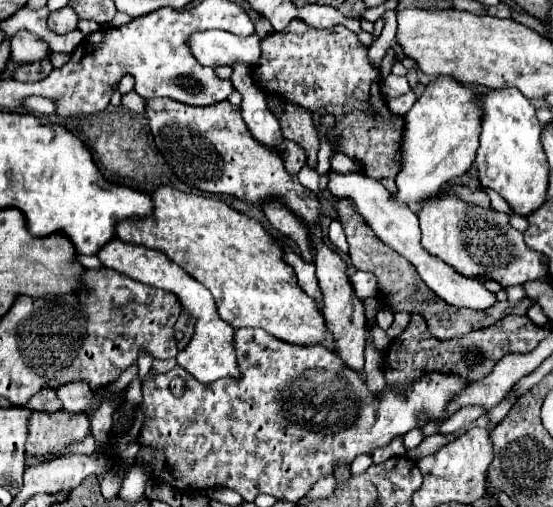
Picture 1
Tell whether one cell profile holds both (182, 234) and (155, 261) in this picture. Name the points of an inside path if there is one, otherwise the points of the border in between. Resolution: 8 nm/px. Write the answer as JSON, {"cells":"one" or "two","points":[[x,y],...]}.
{"cells":"two","points":[[115,237],[130,244],[160,250],[172,262],[181,266],[192,278],[195,278],[206,288]]}

